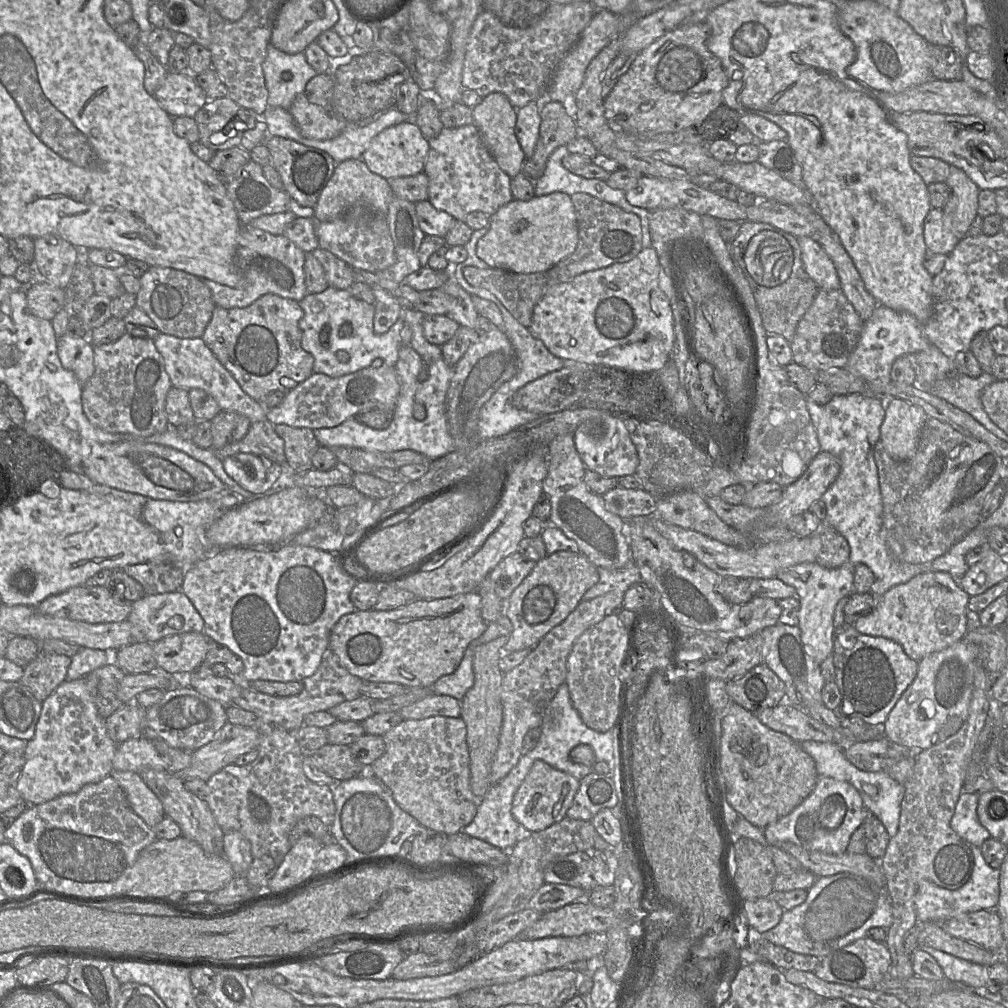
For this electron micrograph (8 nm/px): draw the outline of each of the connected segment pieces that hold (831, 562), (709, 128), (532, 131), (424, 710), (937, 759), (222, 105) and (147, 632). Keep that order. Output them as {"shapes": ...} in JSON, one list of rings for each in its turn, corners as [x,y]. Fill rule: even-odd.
{"shapes":[[[[823,523],[817,533],[822,540],[822,547],[815,561],[817,564],[835,569],[849,563],[850,546],[841,534]]],[[[722,103],[703,123],[691,129],[694,129],[701,135],[705,143],[719,138],[728,139],[729,134],[735,131],[741,124],[740,116],[739,112]]],[[[531,101],[517,109],[515,134],[525,153],[525,160],[534,154],[539,139],[541,103],[542,101]]],[[[430,694],[398,711],[403,720],[425,719],[432,716],[460,717],[460,701],[448,696]]],[[[979,663],[974,672],[969,716],[957,733],[928,749],[915,752],[912,775],[904,783],[898,832],[891,837],[880,866],[891,898],[893,923],[888,929],[886,946],[891,954],[890,979],[906,980],[914,976],[911,956],[904,949],[904,938],[918,923],[914,896],[921,880],[949,890],[957,890],[970,878],[974,857],[970,846],[951,828],[955,806],[963,792],[965,775],[980,733],[991,707],[989,674]]],[[[223,97],[208,100],[193,117],[199,130],[199,142],[214,152],[240,147],[245,131],[253,129],[258,116]],[[235,124],[240,124],[239,131]]],[[[182,591],[145,595],[132,603],[126,620],[138,628],[151,644],[170,635],[204,630],[203,618]],[[176,616],[183,618],[183,625],[178,629],[167,624]]]]}

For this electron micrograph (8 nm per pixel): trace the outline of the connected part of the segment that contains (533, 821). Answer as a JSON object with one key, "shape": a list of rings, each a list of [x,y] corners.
{"shape":[[[535,760],[529,773],[514,794],[511,813],[526,832],[544,830],[566,817],[579,781],[565,772],[554,769],[541,760]]]}

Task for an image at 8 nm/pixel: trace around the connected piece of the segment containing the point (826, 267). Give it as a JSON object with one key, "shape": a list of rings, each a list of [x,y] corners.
{"shape":[[[801,237],[799,246],[805,271],[819,289],[840,290],[841,283],[833,261],[812,237]]]}

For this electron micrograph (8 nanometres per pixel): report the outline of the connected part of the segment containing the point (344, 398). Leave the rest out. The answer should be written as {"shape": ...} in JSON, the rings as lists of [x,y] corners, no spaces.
{"shape":[[[376,359],[370,367],[337,378],[313,373],[297,387],[286,393],[283,401],[266,411],[273,425],[285,424],[296,428],[333,428],[349,418],[371,410],[394,412],[400,383],[394,367]]]}

